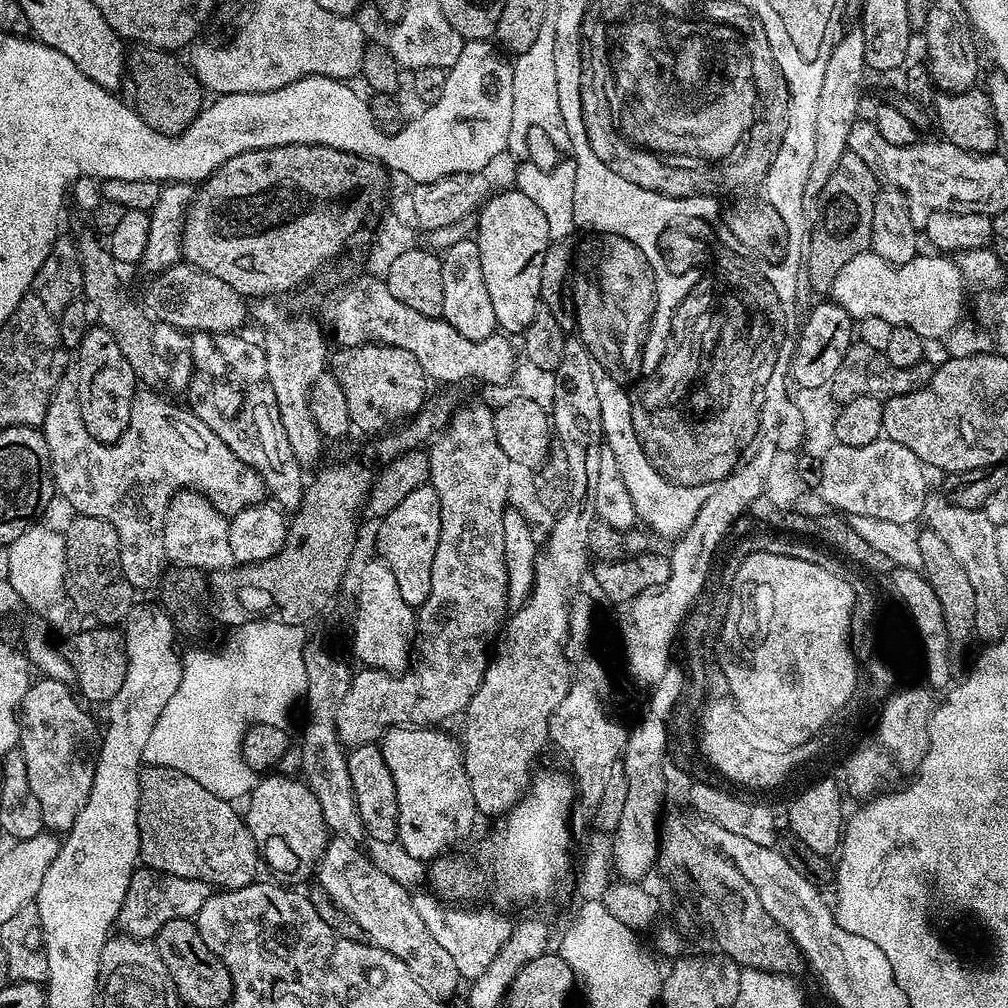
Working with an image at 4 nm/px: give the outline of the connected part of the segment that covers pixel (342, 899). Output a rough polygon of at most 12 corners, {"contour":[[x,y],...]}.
{"contour":[[348,838],[320,857],[319,887],[418,986],[462,984],[412,892]]}

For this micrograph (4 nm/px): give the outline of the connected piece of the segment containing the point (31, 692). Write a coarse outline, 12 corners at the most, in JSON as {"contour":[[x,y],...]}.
{"contour":[[63,680],[19,706],[18,755],[42,822],[71,828],[92,785],[92,720]]}

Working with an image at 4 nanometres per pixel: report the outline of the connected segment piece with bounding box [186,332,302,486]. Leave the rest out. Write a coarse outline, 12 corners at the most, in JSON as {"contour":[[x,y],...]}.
{"contour":[[196,332],[189,411],[266,486],[283,429],[263,347]]}

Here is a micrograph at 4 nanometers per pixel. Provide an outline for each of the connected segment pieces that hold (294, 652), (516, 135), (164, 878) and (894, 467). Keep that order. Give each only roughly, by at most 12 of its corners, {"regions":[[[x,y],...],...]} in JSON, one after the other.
{"regions":[[[252,618],[182,656],[143,763],[229,802],[253,724],[307,693],[304,631]],[[555,19],[512,64],[514,114],[507,151],[528,158],[532,128],[561,154],[570,134],[558,110]],[[137,867],[119,931],[152,940],[192,920],[211,884]],[[887,438],[819,461],[829,509],[915,525],[926,466]]]}

